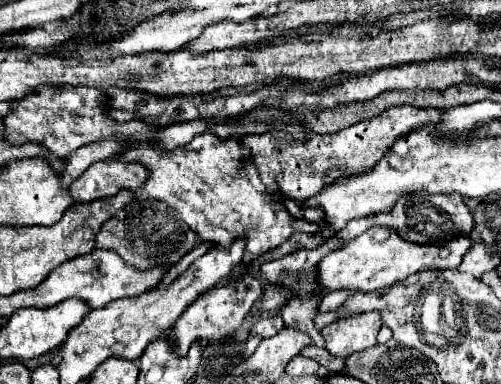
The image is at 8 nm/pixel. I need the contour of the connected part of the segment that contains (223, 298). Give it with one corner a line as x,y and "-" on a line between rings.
244,275
244,281
240,281
240,285
218,285
208,289
208,293
202,293
174,323
176,327
172,329
174,333
174,341
176,341
176,353
184,355
188,353
190,345
198,339
222,339
226,335
232,335
244,321
244,317
250,313
252,305
260,299
262,293
262,285
256,277

